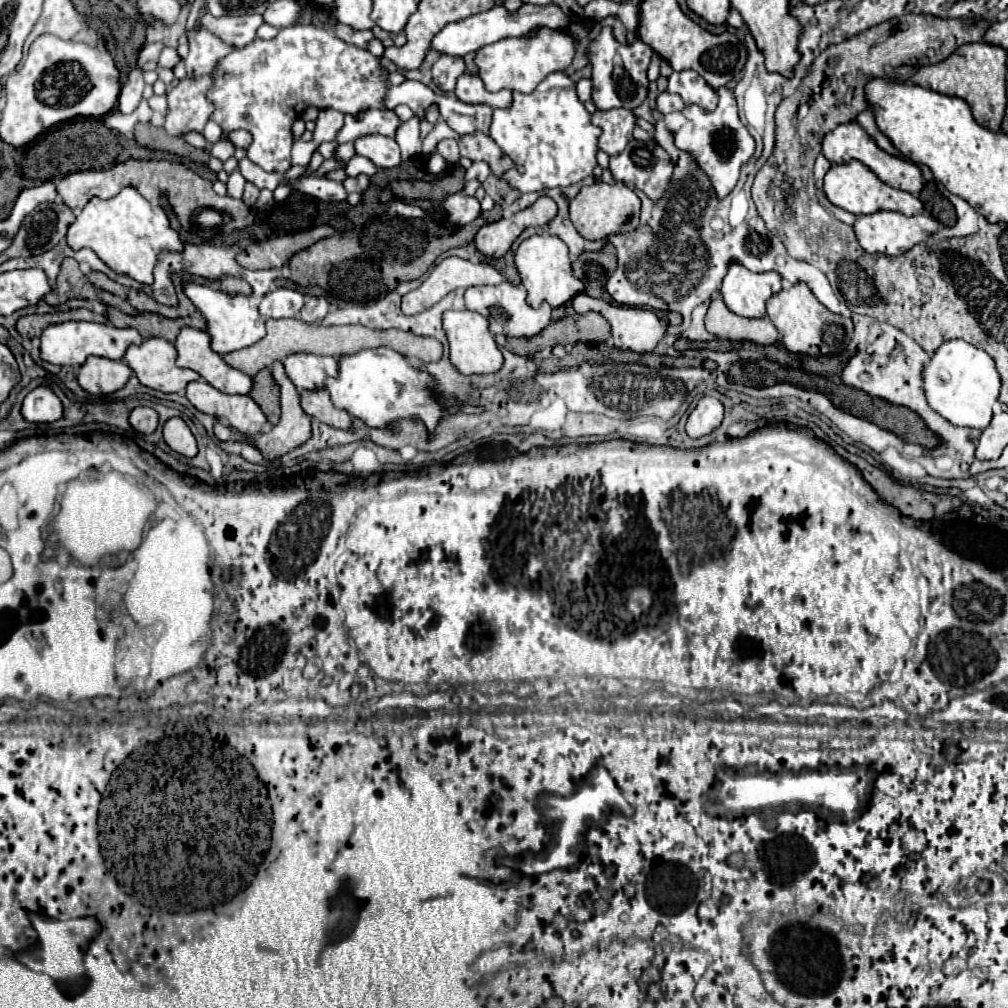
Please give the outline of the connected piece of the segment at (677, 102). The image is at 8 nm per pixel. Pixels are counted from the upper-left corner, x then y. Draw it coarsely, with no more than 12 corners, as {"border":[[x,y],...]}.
{"border":[[665,91],[657,97],[663,115],[681,111],[683,99]]}

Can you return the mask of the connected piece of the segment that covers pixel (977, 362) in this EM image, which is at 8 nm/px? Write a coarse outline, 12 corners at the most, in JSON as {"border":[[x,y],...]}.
{"border":[[961,339],[925,367],[929,405],[985,429],[999,399],[993,357]]}

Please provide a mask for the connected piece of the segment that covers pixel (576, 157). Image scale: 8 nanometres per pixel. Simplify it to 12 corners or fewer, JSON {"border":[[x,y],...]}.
{"border":[[551,73],[495,109],[491,139],[521,193],[597,165],[601,129],[575,81]]}

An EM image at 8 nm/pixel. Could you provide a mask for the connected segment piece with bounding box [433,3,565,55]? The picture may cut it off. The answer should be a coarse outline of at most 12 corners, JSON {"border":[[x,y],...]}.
{"border":[[495,5],[445,25],[433,49],[467,55],[537,27],[565,29],[557,5]]}

